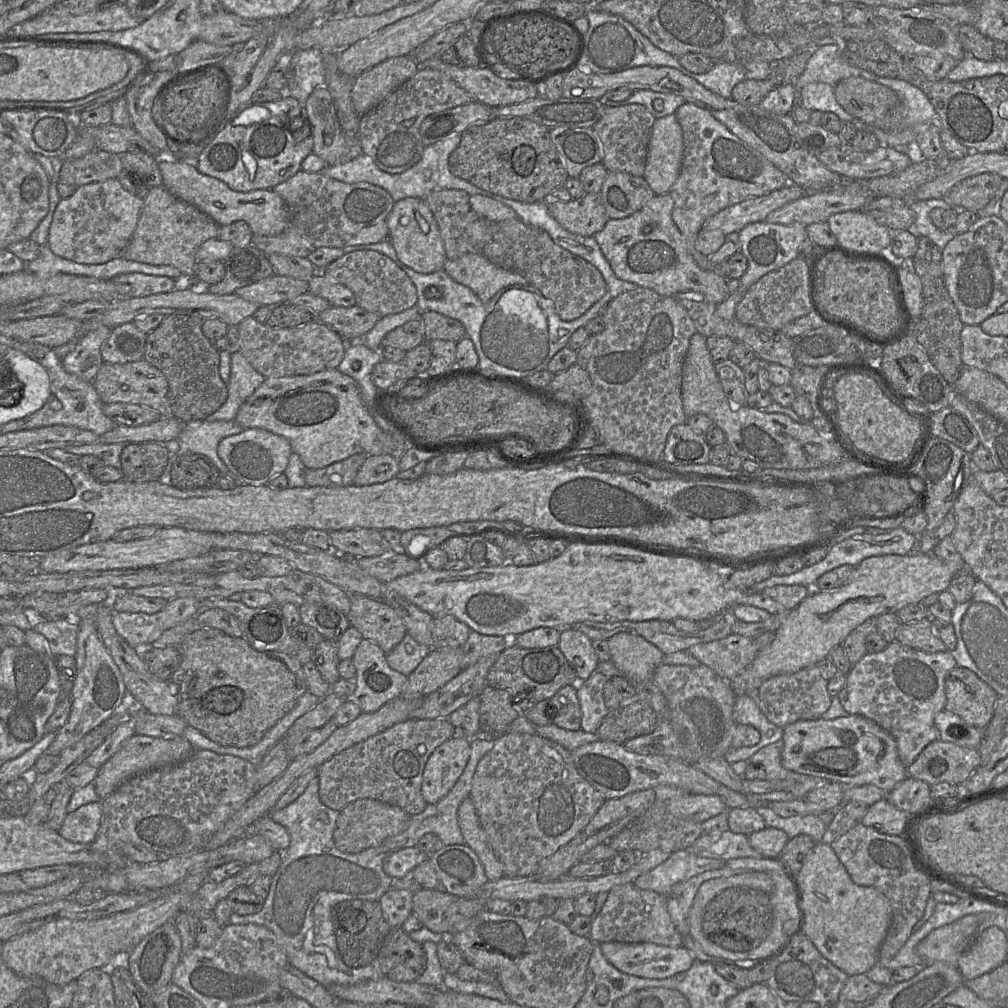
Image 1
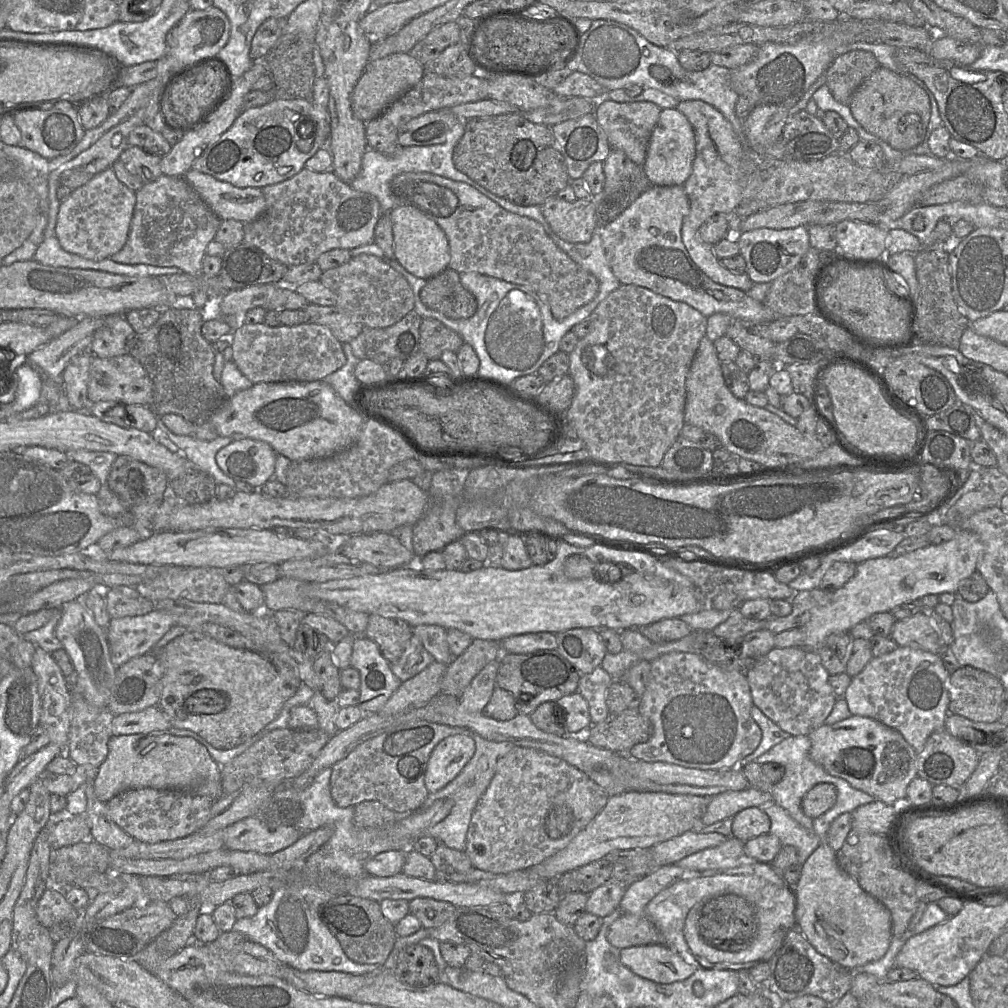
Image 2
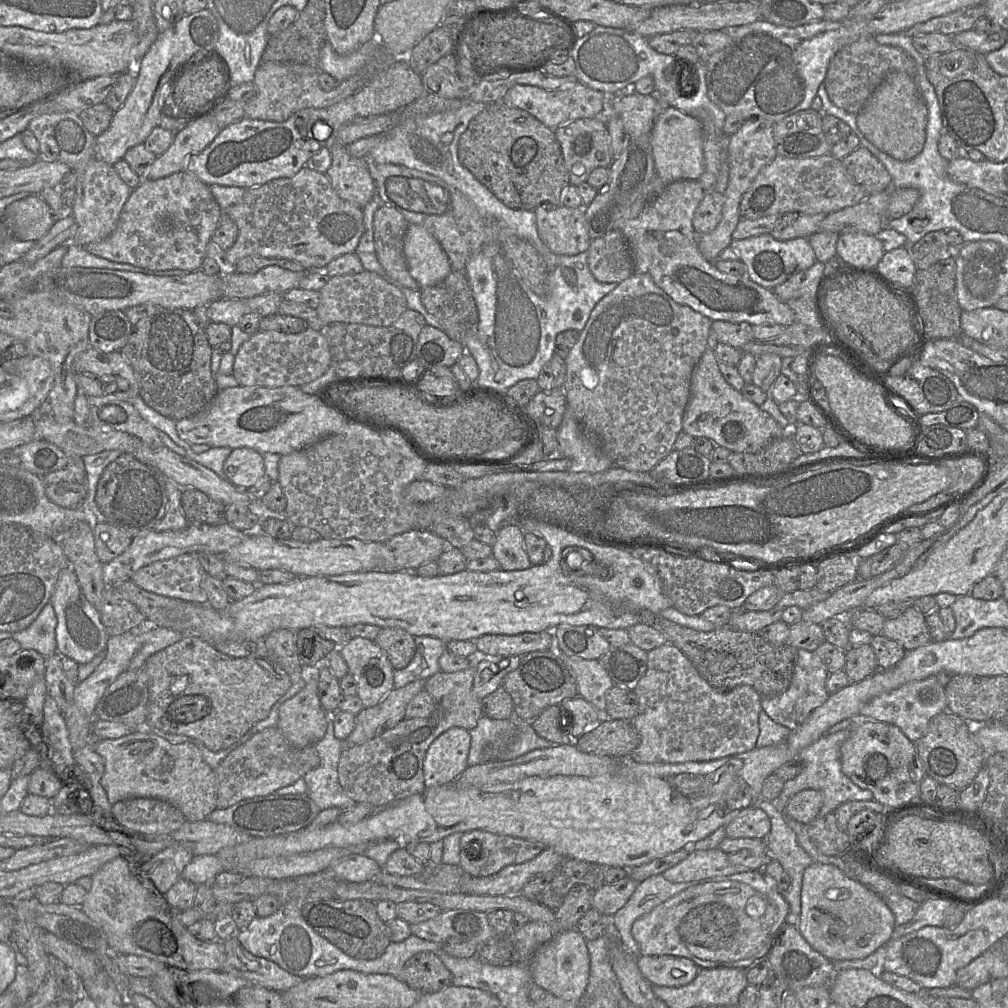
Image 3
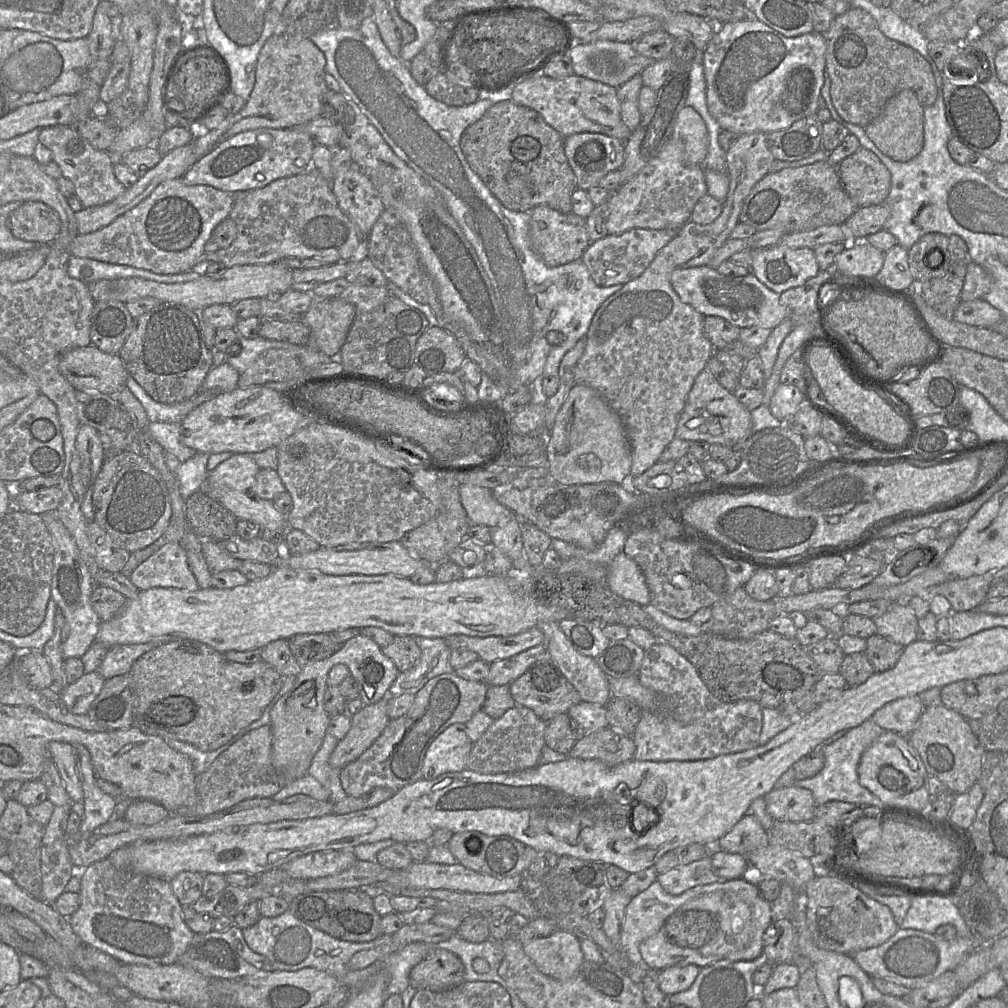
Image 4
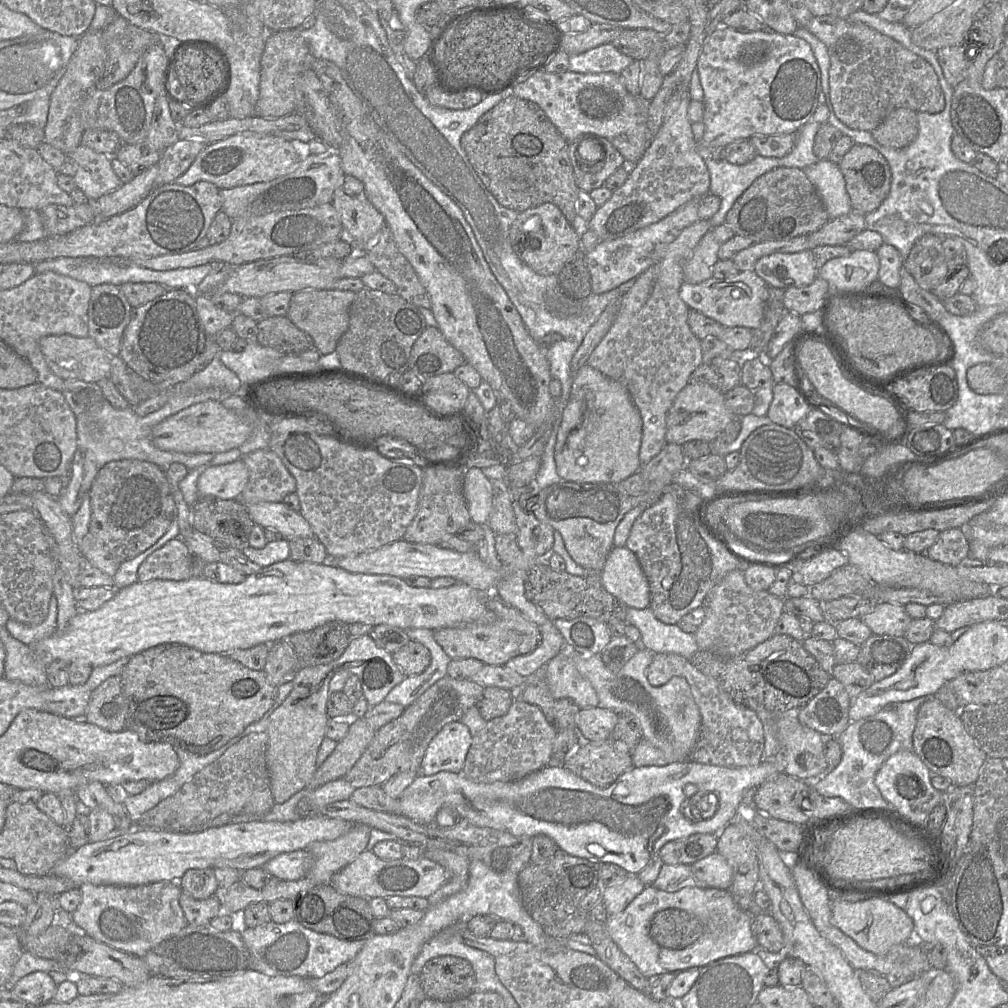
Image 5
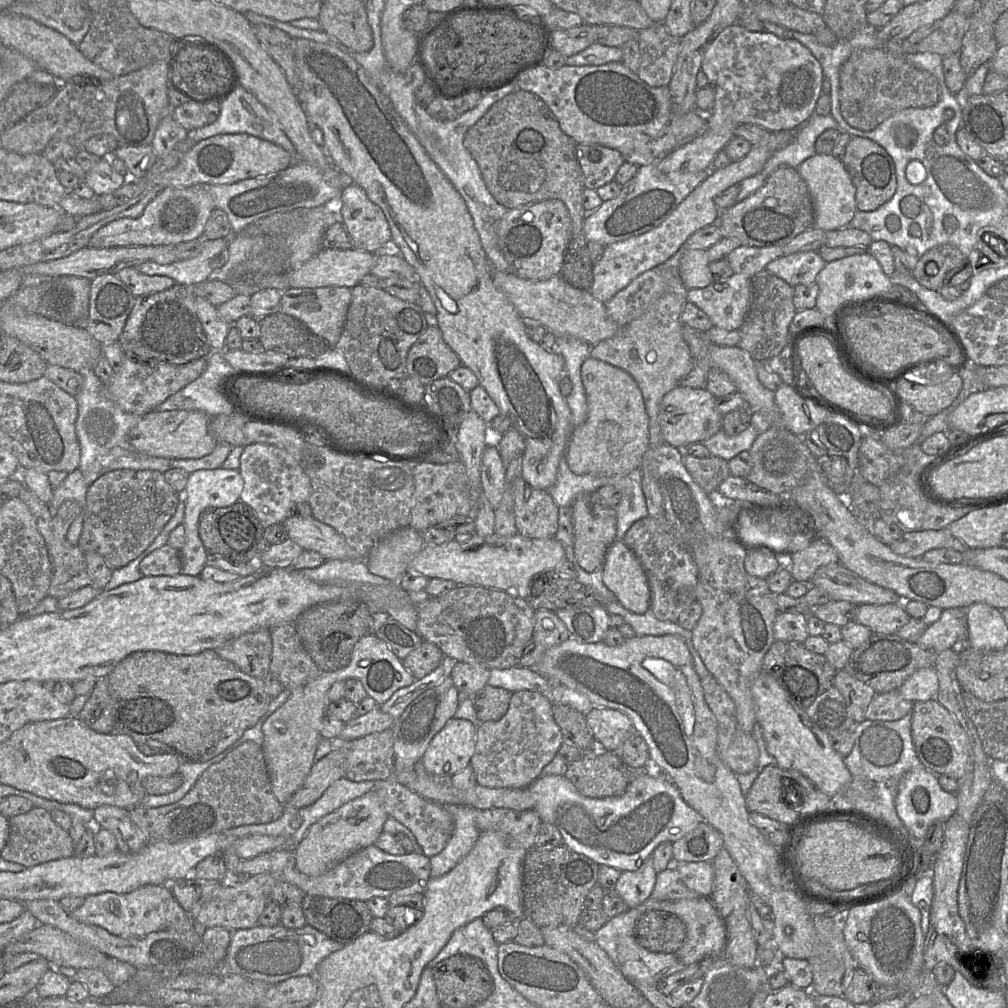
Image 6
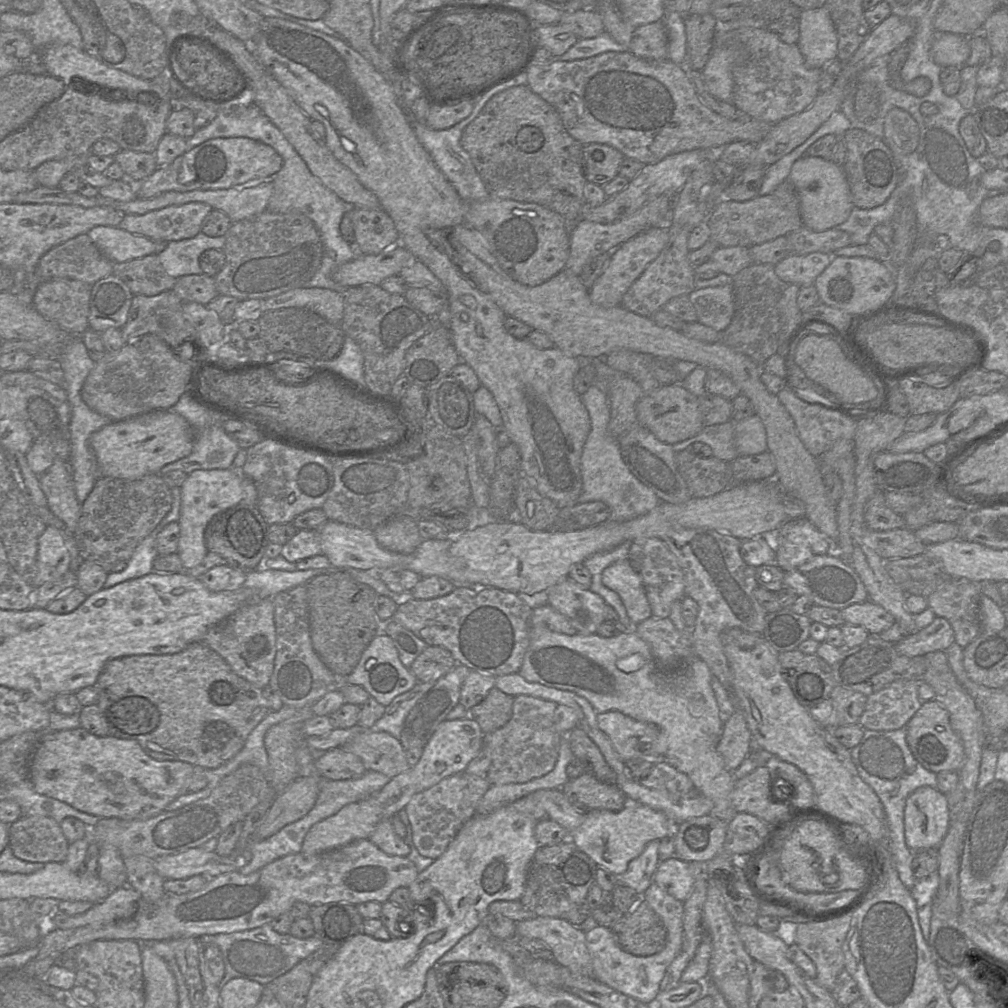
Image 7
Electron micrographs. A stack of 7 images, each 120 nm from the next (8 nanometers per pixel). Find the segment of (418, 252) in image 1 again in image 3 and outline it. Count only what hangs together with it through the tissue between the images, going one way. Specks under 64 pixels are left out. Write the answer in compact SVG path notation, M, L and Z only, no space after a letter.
M408 225L403 252L409 272L421 288L439 283L452 270L440 243L420 225Z

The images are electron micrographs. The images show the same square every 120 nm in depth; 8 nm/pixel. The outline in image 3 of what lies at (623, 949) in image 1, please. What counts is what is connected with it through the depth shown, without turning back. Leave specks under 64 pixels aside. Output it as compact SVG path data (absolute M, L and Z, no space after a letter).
M638 955L637 964L652 985L681 987L691 983L701 968L692 960L675 956Z

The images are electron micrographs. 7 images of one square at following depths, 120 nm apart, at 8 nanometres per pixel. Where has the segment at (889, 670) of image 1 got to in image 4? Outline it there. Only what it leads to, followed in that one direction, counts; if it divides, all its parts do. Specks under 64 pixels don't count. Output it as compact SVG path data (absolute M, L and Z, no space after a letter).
M918 695L907 696L885 704L871 720L885 731L908 736L917 728L925 706Z

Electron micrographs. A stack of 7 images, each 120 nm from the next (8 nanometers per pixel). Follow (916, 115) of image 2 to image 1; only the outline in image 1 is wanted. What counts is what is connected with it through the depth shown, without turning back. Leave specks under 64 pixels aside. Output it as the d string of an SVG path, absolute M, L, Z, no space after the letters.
M848 77L834 86L836 101L851 115L868 126L877 127L887 133L898 133L906 129L906 108L897 94L887 86L863 77Z

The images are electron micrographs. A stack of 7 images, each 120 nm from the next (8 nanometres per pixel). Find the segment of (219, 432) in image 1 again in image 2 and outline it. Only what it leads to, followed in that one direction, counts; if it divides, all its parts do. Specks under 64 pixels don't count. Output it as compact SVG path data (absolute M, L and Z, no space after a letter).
M158 416L157 426L183 451L183 456L186 457L192 467L206 472L217 485L226 484L236 491L233 479L220 469L215 458L220 449L233 441L232 438L217 436L213 440L203 441L193 435L177 435L166 427Z

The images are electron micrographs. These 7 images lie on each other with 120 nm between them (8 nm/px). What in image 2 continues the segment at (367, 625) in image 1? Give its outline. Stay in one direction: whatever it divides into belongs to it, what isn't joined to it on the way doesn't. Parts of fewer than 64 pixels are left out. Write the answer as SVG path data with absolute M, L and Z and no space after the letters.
M371 614L363 635L379 646L382 655L391 664L399 660L413 633L412 627L400 618Z

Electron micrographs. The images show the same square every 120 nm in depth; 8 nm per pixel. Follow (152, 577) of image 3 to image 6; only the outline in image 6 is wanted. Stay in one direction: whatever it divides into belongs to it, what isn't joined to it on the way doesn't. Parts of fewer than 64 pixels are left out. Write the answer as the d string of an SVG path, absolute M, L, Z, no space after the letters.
M165 544L141 561L140 571L144 576L174 576L181 573L179 550Z

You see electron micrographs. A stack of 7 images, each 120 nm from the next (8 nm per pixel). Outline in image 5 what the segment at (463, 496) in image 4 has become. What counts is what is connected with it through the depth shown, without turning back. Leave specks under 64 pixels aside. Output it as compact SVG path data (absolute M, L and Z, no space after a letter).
M470 468L463 478L463 494L471 521L478 525L488 524L493 500L491 481L480 468Z

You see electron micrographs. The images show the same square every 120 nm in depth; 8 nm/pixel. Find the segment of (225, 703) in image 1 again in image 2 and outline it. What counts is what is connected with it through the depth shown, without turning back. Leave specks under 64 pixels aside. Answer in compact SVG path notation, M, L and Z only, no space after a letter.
M186 630L155 654L162 687L157 706L172 727L191 730L217 749L233 748L258 734L279 715L284 703L302 685L296 671L277 655L255 649L235 649L198 630Z

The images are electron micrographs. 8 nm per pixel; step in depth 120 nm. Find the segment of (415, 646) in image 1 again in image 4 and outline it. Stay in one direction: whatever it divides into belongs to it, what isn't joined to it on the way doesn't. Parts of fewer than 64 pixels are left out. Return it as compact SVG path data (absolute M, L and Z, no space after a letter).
M412 636L421 649L421 657L416 665L400 672L389 688L389 697L416 694L432 678L451 672L451 649L442 638Z

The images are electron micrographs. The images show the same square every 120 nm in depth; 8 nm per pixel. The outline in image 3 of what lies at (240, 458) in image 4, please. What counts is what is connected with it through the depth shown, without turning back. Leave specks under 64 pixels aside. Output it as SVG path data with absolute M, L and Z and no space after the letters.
M235 448L224 461L223 472L237 488L254 486L266 477L263 455L251 448Z

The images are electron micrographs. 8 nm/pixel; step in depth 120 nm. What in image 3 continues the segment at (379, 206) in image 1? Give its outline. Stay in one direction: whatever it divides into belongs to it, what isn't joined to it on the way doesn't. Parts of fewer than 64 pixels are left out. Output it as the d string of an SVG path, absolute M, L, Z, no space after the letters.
M303 166L291 177L273 179L246 189L242 201L226 209L224 213L238 226L238 238L224 255L226 267L233 267L243 257L257 255L294 260L306 270L323 270L336 257L356 251L363 233L363 208L341 199L332 188L326 173L307 166Z

